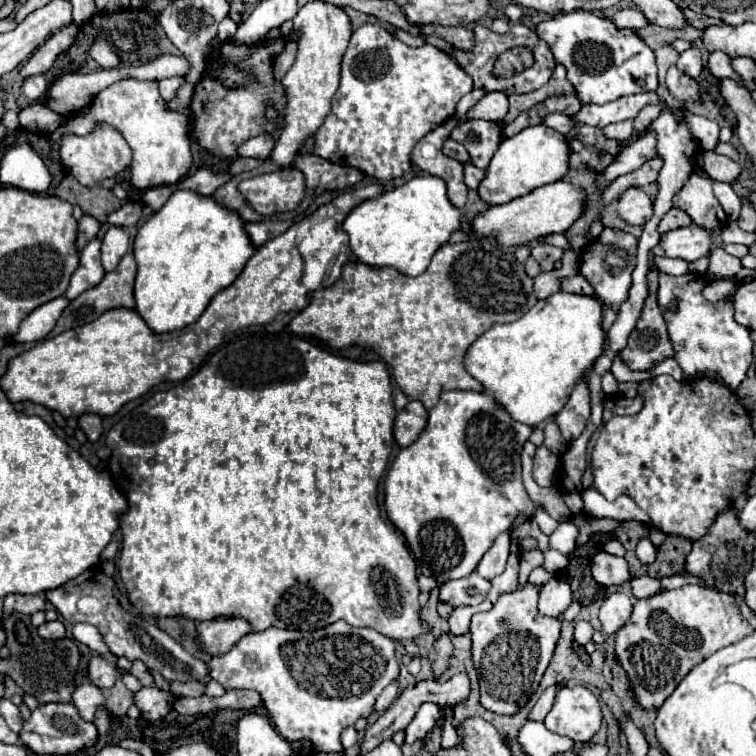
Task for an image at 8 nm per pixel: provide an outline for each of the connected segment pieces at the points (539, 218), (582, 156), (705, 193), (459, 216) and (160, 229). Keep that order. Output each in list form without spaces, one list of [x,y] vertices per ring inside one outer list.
[[[557,180],[541,188],[535,188],[533,192],[515,198],[507,204],[491,206],[487,212],[479,214],[473,220],[473,226],[469,226],[469,230],[479,236],[495,236],[497,242],[503,246],[521,246],[531,240],[543,238],[551,232],[557,234],[567,232],[573,226],[573,222],[579,220],[581,214],[585,212],[585,204],[587,204],[587,192],[583,188],[567,180]]]
[[[575,124],[567,134],[567,142],[571,148],[571,156],[569,156],[569,168],[577,170],[577,172],[595,172],[601,174],[605,172],[607,166],[611,166],[617,156],[631,146],[633,142],[637,142],[643,134],[635,132],[629,140],[609,140],[601,128],[593,128],[593,126],[583,126],[583,124]]]
[[[691,174],[687,184],[673,196],[673,206],[687,212],[695,224],[709,232],[727,224],[727,216],[713,194],[713,182],[699,174]]]
[[[417,176],[417,178],[413,178],[413,180],[409,180],[409,182],[401,184],[401,186],[389,188],[379,198],[363,200],[345,218],[343,230],[349,234],[351,250],[359,258],[359,262],[363,262],[367,266],[375,266],[375,268],[393,266],[399,272],[407,274],[407,276],[419,276],[429,266],[433,254],[443,244],[449,242],[451,234],[457,232],[457,230],[461,230],[461,222],[463,222],[463,212],[449,202],[445,182],[441,178],[437,178],[437,176]]]
[[[175,190],[165,206],[139,228],[133,254],[137,260],[135,310],[153,332],[161,334],[197,322],[207,302],[235,282],[239,270],[255,254],[255,246],[235,210],[227,210],[213,196]]]

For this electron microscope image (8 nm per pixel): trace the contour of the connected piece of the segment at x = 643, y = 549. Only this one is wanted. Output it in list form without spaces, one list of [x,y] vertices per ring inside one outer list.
[[[641,538],[637,544],[637,558],[643,564],[651,564],[655,560],[655,554],[657,554],[657,548],[653,546],[653,542],[649,538]]]

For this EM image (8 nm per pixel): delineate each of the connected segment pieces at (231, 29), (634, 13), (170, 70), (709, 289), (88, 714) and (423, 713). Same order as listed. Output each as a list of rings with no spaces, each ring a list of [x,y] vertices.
[[[229,17],[224,18],[218,26],[218,39],[222,42],[229,41],[233,38],[238,28],[238,24]]]
[[[629,8],[629,10],[619,10],[613,14],[613,24],[619,26],[619,28],[629,28],[629,30],[639,30],[639,28],[645,28],[649,22],[647,18],[643,16],[641,10],[637,8]]]
[[[165,54],[151,64],[121,70],[121,76],[123,78],[133,76],[137,80],[163,80],[163,78],[169,78],[169,76],[185,76],[189,70],[191,70],[191,64],[187,62],[187,58]]]
[[[717,280],[717,282],[711,282],[705,286],[703,290],[703,296],[709,300],[709,302],[717,302],[717,300],[727,300],[727,298],[733,298],[737,292],[737,284],[733,280]]]
[[[79,670],[83,680],[81,684],[75,688],[73,692],[73,706],[79,710],[79,716],[85,720],[85,722],[93,722],[95,720],[95,714],[97,714],[97,708],[105,706],[107,700],[103,696],[103,690],[97,688],[89,678],[87,678],[87,670]]]
[[[423,704],[419,708],[419,712],[415,714],[415,718],[411,720],[411,724],[405,728],[405,742],[413,744],[415,740],[423,740],[441,720],[441,708],[437,704]]]

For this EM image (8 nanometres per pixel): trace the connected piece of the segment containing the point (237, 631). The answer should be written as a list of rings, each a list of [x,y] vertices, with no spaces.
[[[219,616],[209,622],[199,622],[197,632],[203,650],[207,650],[209,654],[223,654],[233,644],[237,644],[239,638],[251,634],[253,626],[239,616]]]

